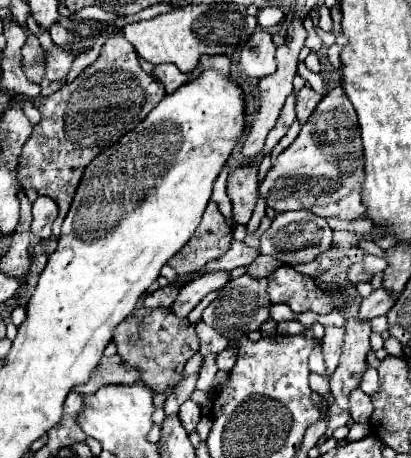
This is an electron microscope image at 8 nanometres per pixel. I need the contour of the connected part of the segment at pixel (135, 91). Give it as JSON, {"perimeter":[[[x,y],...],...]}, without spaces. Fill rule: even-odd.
{"perimeter":[[[116,35],[106,41],[96,63],[76,81],[66,83],[62,89],[42,99],[42,121],[34,127],[32,137],[24,145],[18,181],[24,189],[36,189],[40,195],[48,195],[60,207],[52,227],[54,239],[60,237],[60,225],[88,163],[132,131],[164,95],[162,83],[140,69],[132,43],[128,43],[124,35]]]}

